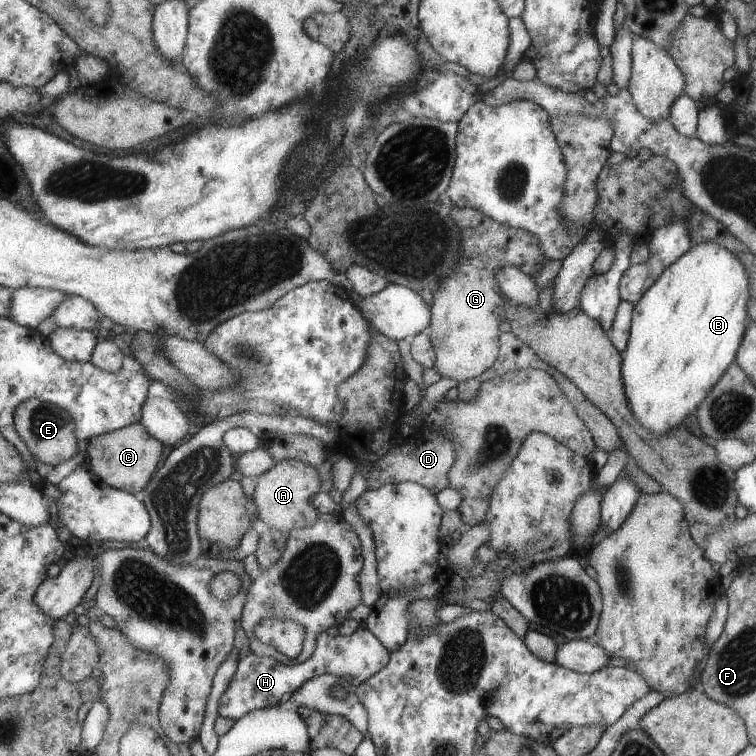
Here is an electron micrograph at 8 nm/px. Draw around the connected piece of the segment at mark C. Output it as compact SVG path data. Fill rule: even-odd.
M140 422L128 424L89 440L87 447L89 468L104 480L105 485L134 495L147 486L149 479L152 478L151 474L161 458L161 450L163 450L161 443L149 436Z

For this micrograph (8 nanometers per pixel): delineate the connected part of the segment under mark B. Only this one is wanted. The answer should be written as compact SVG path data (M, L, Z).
M713 240L710 243L699 243L691 245L687 252L684 252L675 263L671 264L652 284L648 290L640 296L638 301L633 305L630 327L628 332L628 341L625 350L620 353L623 357L623 381L624 393L628 399L629 408L632 409L633 416L646 429L654 432L656 435L669 435L675 431L681 422L695 410L699 408L703 400L708 396L708 392L712 390L715 384L722 378L724 372L732 364L732 360L736 358L737 347L740 346L740 340L745 332L745 304L747 304L748 293L748 275L744 271L743 265L738 258L728 250L721 248L715 244Z

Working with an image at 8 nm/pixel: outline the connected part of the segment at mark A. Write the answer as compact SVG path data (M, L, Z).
M293 458L280 459L263 474L256 477L253 500L260 510L261 527L269 527L285 533L312 525L317 510L311 506L311 496L319 492L319 478L315 467Z

